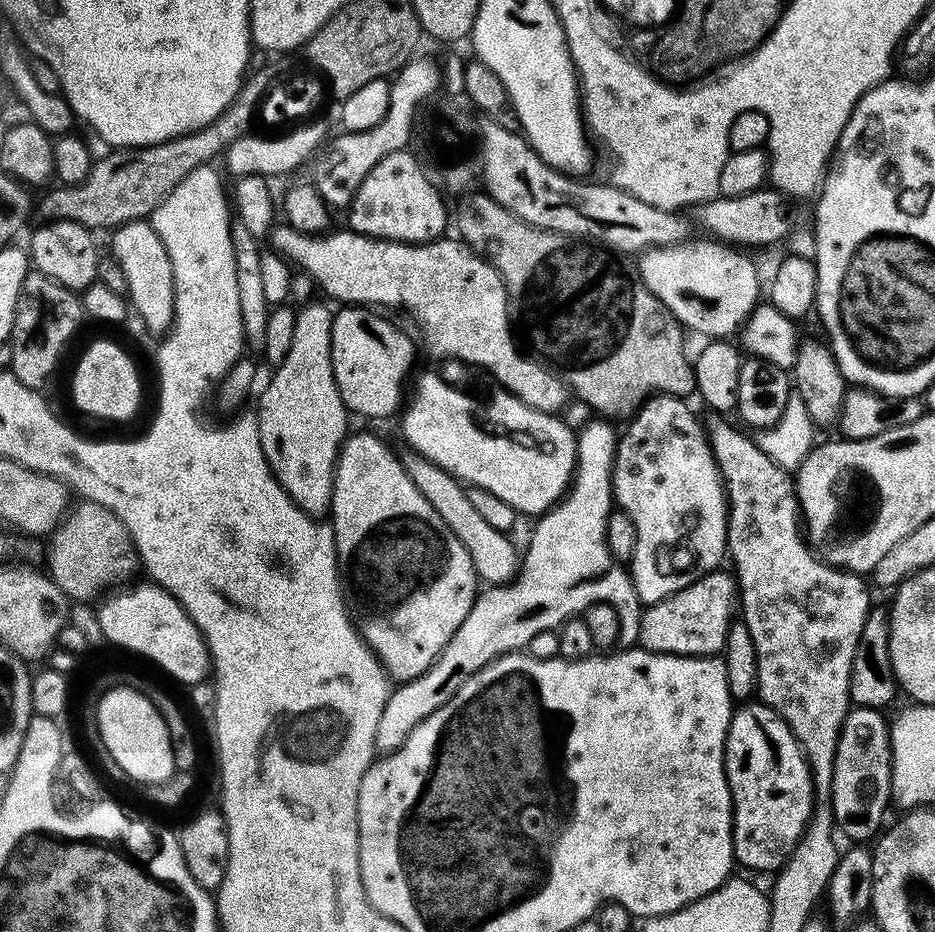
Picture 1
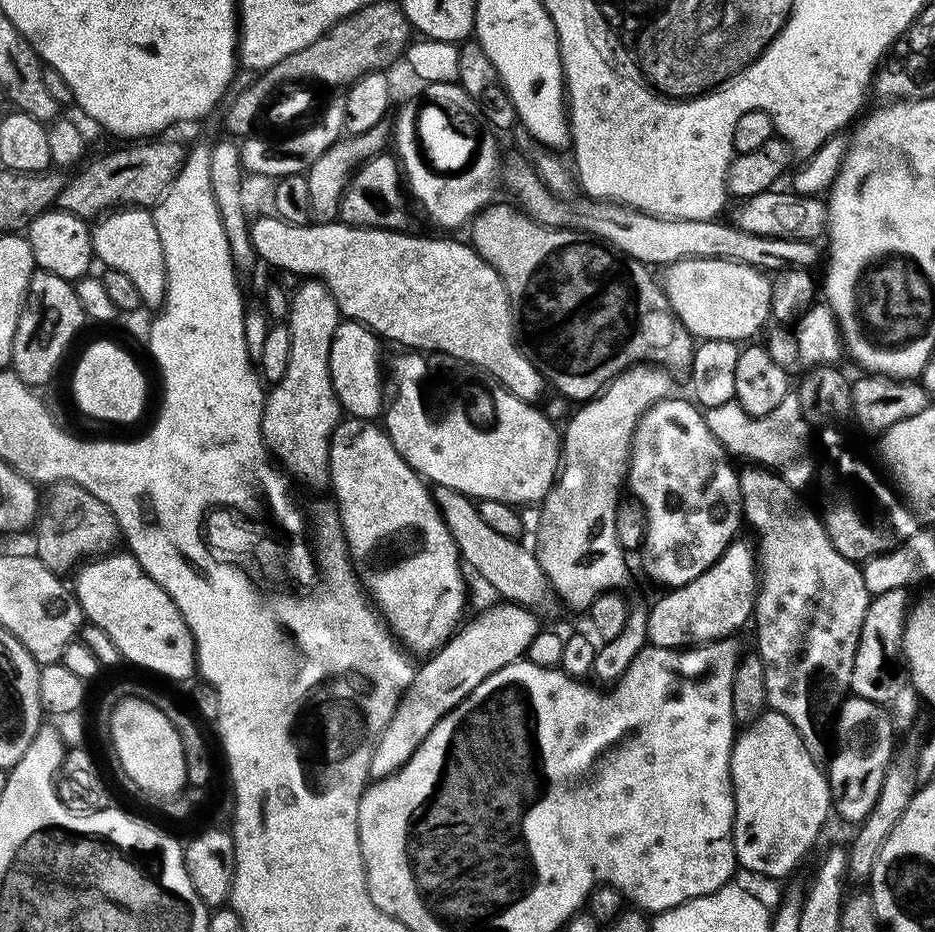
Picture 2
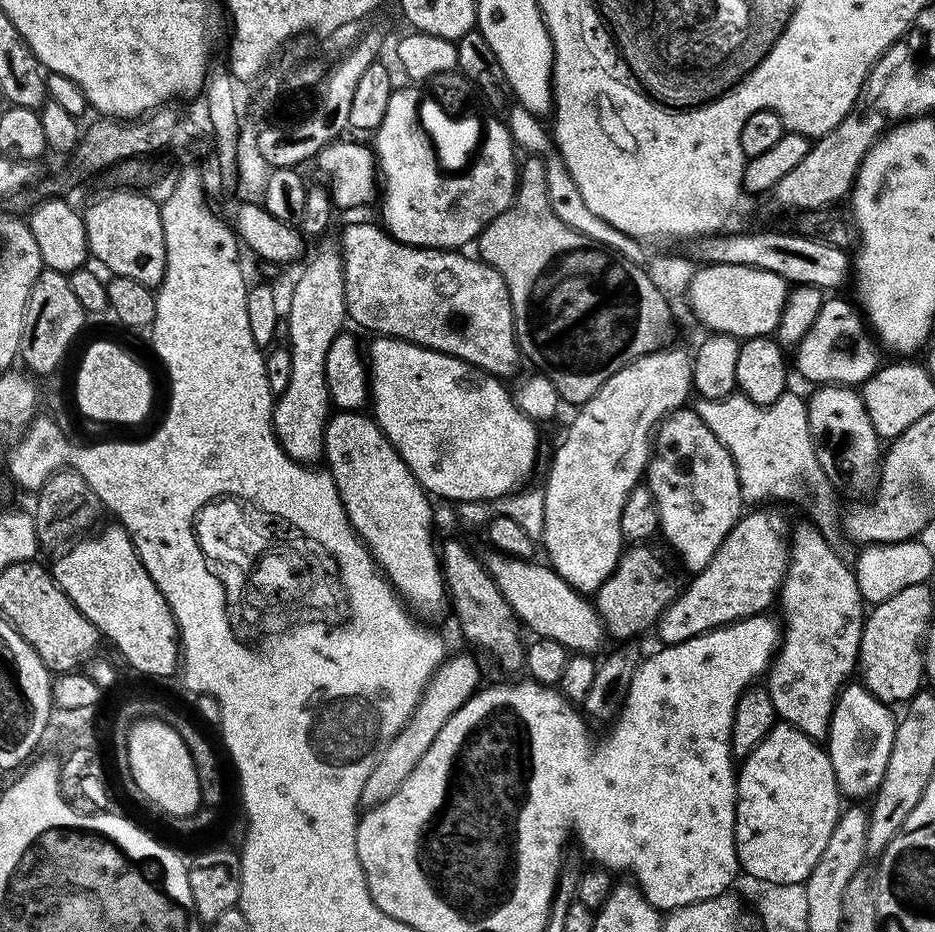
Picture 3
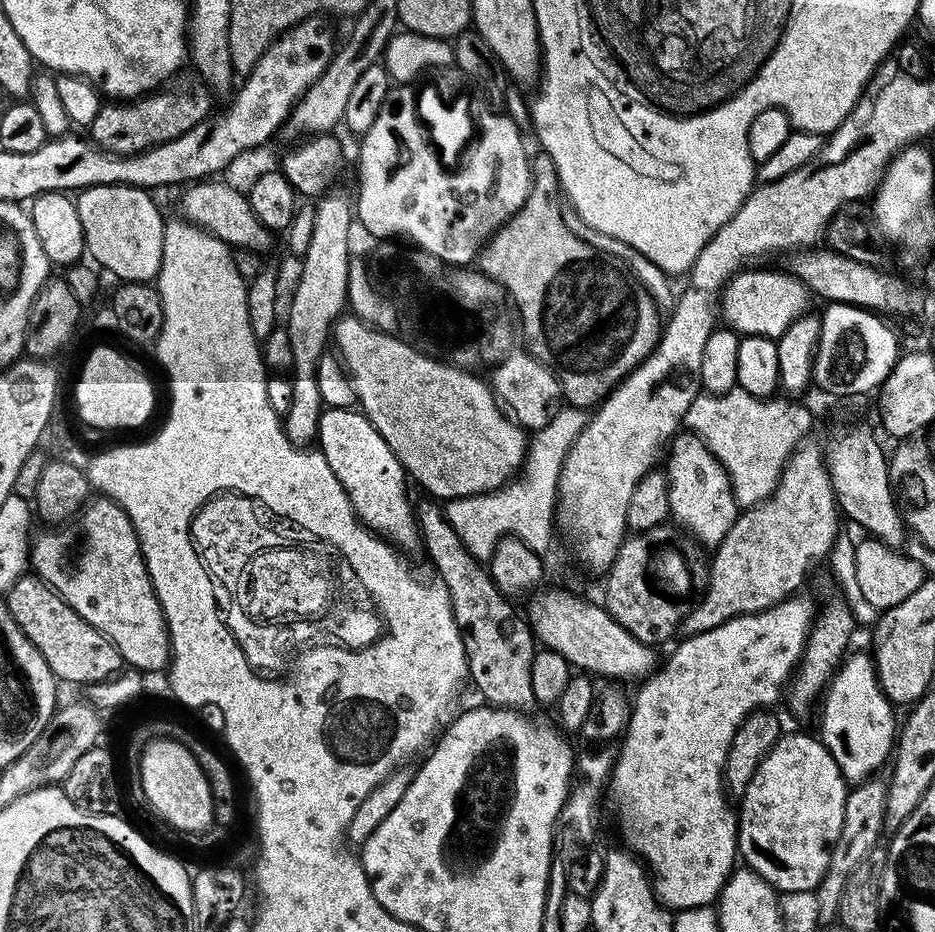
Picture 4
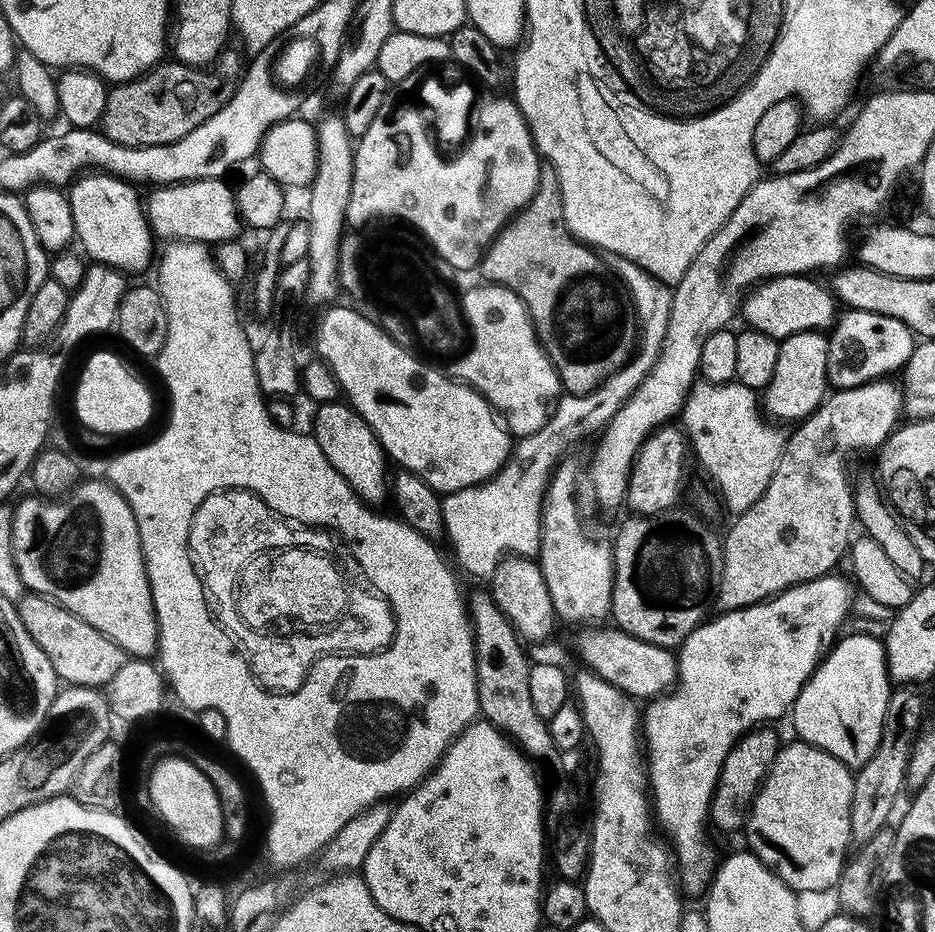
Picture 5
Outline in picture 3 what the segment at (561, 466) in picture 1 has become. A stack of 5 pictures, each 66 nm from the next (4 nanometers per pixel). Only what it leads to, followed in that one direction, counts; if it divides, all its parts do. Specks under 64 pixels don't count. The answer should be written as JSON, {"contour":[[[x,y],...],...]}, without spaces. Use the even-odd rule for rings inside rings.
{"contour":[[[376,336],[373,344],[366,348],[366,367],[370,381],[370,412],[380,429],[384,431],[384,437],[396,447],[397,454],[404,459],[406,466],[414,474],[414,478],[425,492],[433,497],[441,496],[444,500],[456,500],[455,502],[489,502],[499,501],[517,490],[523,489],[529,483],[532,471],[536,468],[536,451],[540,448],[540,436],[536,433],[537,421],[516,405],[515,399],[504,389],[505,381],[475,368],[467,360],[459,360],[456,356],[450,356],[447,352],[435,352],[432,348],[423,348],[421,344],[414,344],[411,340],[397,340],[390,336]]]}

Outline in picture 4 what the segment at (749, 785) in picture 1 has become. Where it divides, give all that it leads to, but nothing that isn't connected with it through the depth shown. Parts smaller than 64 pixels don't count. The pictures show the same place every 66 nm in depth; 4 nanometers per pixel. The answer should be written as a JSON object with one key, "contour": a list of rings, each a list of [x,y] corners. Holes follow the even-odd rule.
{"contour":[[[804,732],[781,735],[766,758],[762,758],[754,778],[750,778],[750,786],[746,786],[738,800],[739,859],[780,894],[785,888],[815,893],[830,866],[834,842],[838,842],[838,834],[842,834],[842,814],[846,814],[849,785],[823,740],[812,736]]]}

